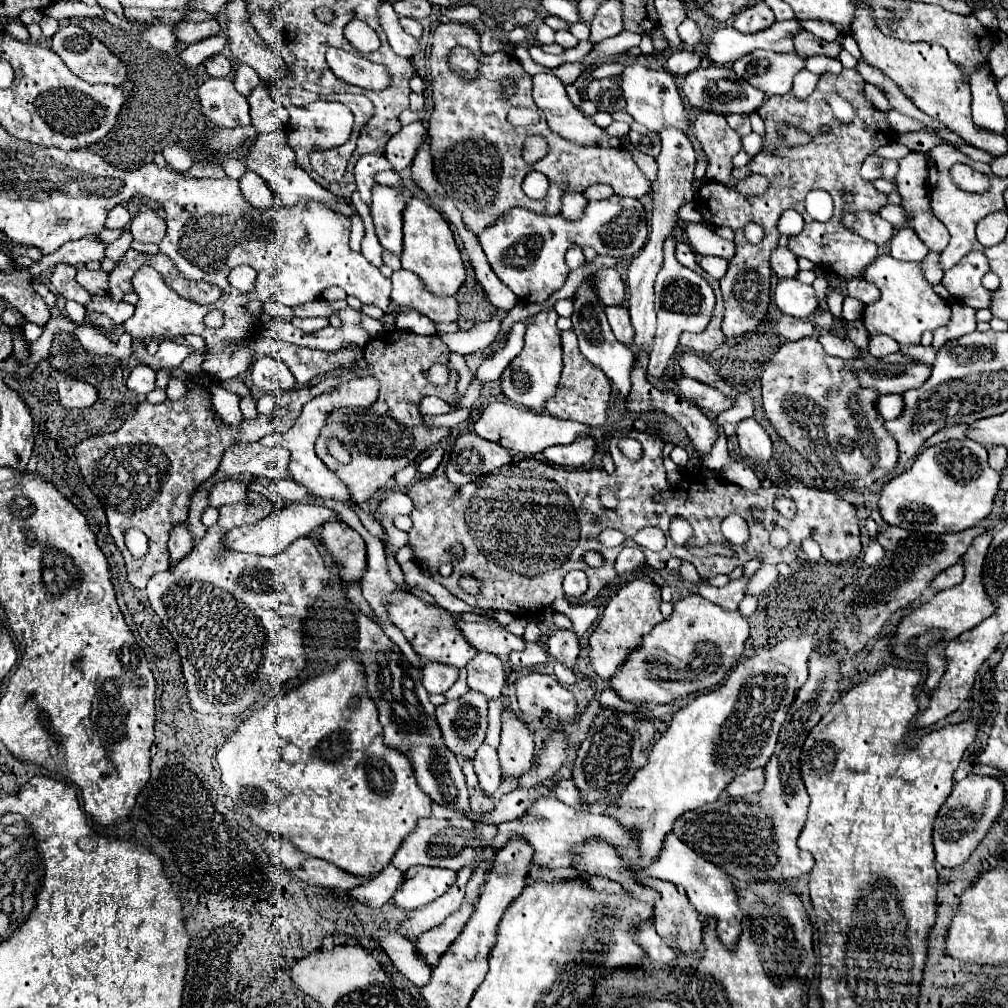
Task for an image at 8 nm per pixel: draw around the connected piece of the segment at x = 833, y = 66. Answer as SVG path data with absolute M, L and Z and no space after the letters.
M811 56L807 58L807 66L805 66L809 72L815 72L815 74L825 74L825 72L833 72L833 74L839 74L841 72L841 62L837 58L829 58L829 56Z

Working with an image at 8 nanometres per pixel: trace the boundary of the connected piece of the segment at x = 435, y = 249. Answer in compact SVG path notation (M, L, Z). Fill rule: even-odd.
M411 198L403 210L403 252L401 266L421 278L425 288L435 296L455 296L465 284L465 264L447 220L425 200Z

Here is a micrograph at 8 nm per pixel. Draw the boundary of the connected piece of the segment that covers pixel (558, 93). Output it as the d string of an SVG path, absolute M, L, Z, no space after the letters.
M535 74L533 76L533 98L535 98L535 104L545 112L545 118L547 118L547 126L559 134L561 138L565 140L571 140L573 144L577 146L619 146L621 140L619 138L613 138L609 136L603 128L599 128L591 118L583 116L575 106L573 102L569 100L567 92L565 92L565 86L559 78L555 78L553 74Z

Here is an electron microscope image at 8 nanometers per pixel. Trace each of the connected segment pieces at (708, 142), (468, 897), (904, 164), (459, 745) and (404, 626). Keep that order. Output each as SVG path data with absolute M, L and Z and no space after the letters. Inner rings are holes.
M713 112L697 114L693 132L707 154L707 180L727 184L731 180L733 156L741 150L741 138L729 128L725 116Z
M481 862L481 866L475 870L475 874L469 878L469 884L467 884L467 894L465 894L465 900L461 904L461 908L457 912L453 912L451 916L445 918L443 924L423 932L417 940L415 940L415 952L419 954L419 958L429 966L437 966L439 958L443 956L443 952L455 942L455 938L461 934L461 930L465 928L465 922L469 920L469 916L473 914L473 906L475 906L475 900L477 900L477 892L479 892L479 886L483 884L485 880L485 874L489 872L489 864L487 862Z
M911 152L899 162L899 172L897 172L897 184L899 184L899 194L903 196L903 208L907 210L909 216L909 226L917 232L917 236L927 244L929 250L933 252L943 252L947 242L949 242L949 232L945 224L933 214L931 202L929 202L929 182L927 182L927 154L921 152Z
M469 690L457 700L447 700L435 710L445 746L461 758L473 760L487 732L487 698Z
M393 590L387 596L387 614L389 614L389 620L405 634L405 638L409 640L409 644L421 658L421 664L441 662L447 666L465 668L477 654L475 650L471 650L469 642L465 642L465 638L461 638L461 634L457 634L457 630L453 630L455 618L451 612L443 610L441 606L431 606L411 592Z

